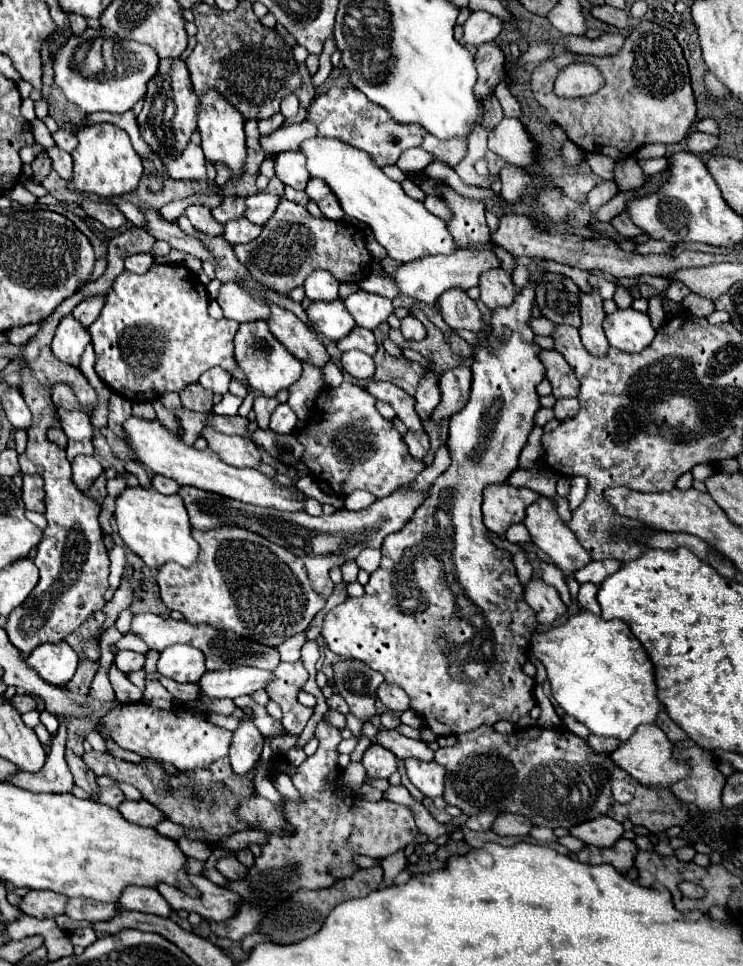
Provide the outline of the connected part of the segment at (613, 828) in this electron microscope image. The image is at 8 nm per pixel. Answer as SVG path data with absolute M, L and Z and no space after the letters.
M597 817L591 821L585 821L571 829L571 835L585 841L587 845L595 847L613 847L617 839L623 837L623 825L617 823L613 817Z

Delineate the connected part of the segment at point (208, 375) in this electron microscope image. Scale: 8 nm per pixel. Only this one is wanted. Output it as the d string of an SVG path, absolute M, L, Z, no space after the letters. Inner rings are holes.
M213 367L213 369L205 371L205 373L199 377L199 383L201 383L205 389L209 389L209 391L213 391L213 393L221 393L221 395L225 395L225 393L229 391L229 381L231 381L229 371L225 371L225 369L221 369L221 367Z

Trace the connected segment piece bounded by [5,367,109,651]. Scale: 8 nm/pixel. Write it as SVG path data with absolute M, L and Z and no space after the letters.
M23 367L21 371L21 395L25 399L25 403L29 405L29 409L33 411L33 427L27 429L29 441L27 441L27 451L23 455L19 455L19 465L21 465L21 473L39 473L45 479L45 517L47 517L47 529L43 531L43 541L37 547L37 557L35 557L35 565L39 567L41 579L37 583L37 587L31 591L27 603L23 603L21 607L17 607L5 625L5 631L11 639L11 643L19 649L19 651L33 651L35 647L43 645L43 643L55 643L65 639L69 633L73 633L85 619L89 619L93 615L93 611L103 609L105 605L105 591L109 589L107 585L107 577L109 577L109 557L107 557L107 549L103 543L103 533L101 533L101 525L97 521L99 517L99 505L93 503L89 497L85 497L71 479L71 463L67 461L65 449L57 447L55 443L47 441L47 429L53 423L53 415L55 415L55 405L51 401L51 393L43 387L39 387L31 375L29 369Z

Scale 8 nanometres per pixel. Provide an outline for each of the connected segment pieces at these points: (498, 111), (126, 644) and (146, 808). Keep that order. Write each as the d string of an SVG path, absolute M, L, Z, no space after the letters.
M491 93L489 96L490 101L488 101L489 97L487 97L485 104L487 110L485 110L484 112L483 121L481 123L481 125L486 129L495 127L501 122L504 117L503 110L494 93Z
M127 633L127 635L123 635L121 640L110 647L111 652L119 652L121 650L132 650L139 651L139 653L145 653L147 651L147 645L137 637L137 635L131 635L131 633Z
M125 801L119 805L119 813L129 823L135 823L141 827L157 827L165 819L163 811L159 811L147 801Z

